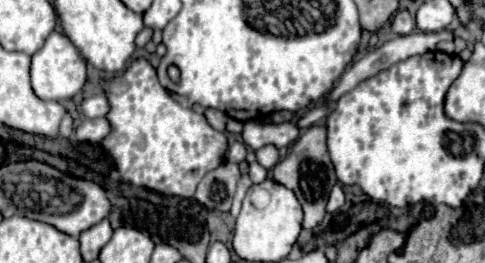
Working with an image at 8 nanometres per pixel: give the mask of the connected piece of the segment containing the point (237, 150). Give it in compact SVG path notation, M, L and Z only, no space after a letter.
M236 142L236 144L232 144L232 146L228 148L228 154L226 154L226 160L228 160L228 162L240 164L244 158L246 158L246 146L244 146L244 144Z

